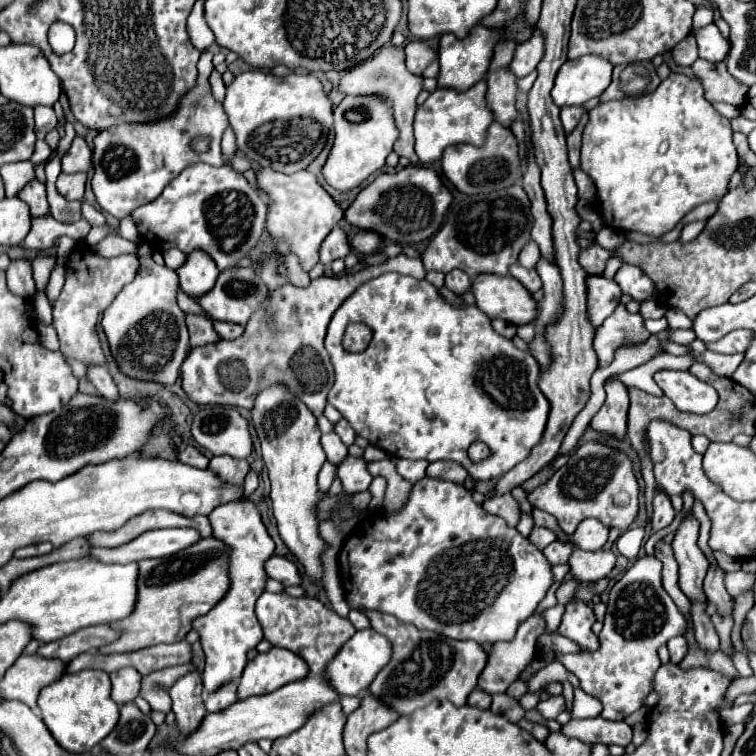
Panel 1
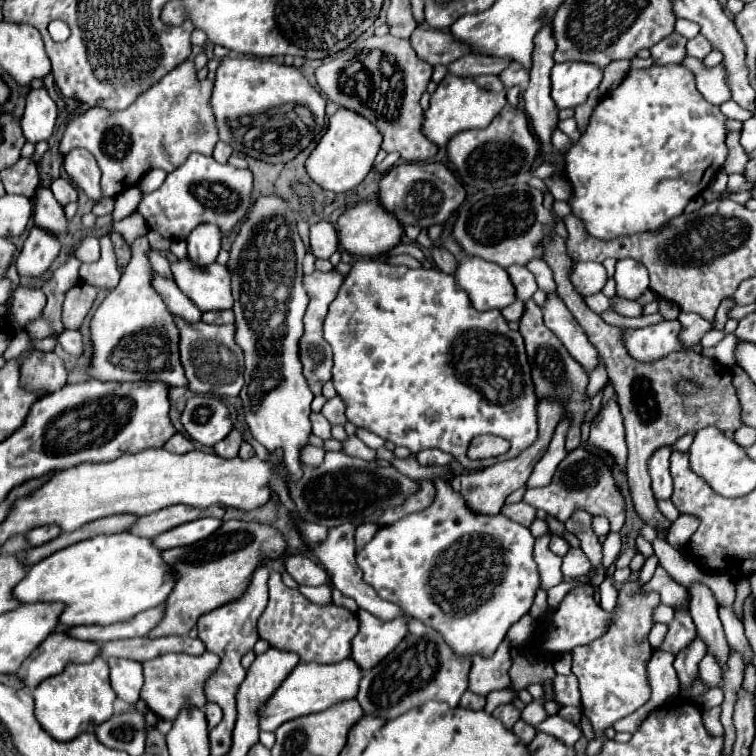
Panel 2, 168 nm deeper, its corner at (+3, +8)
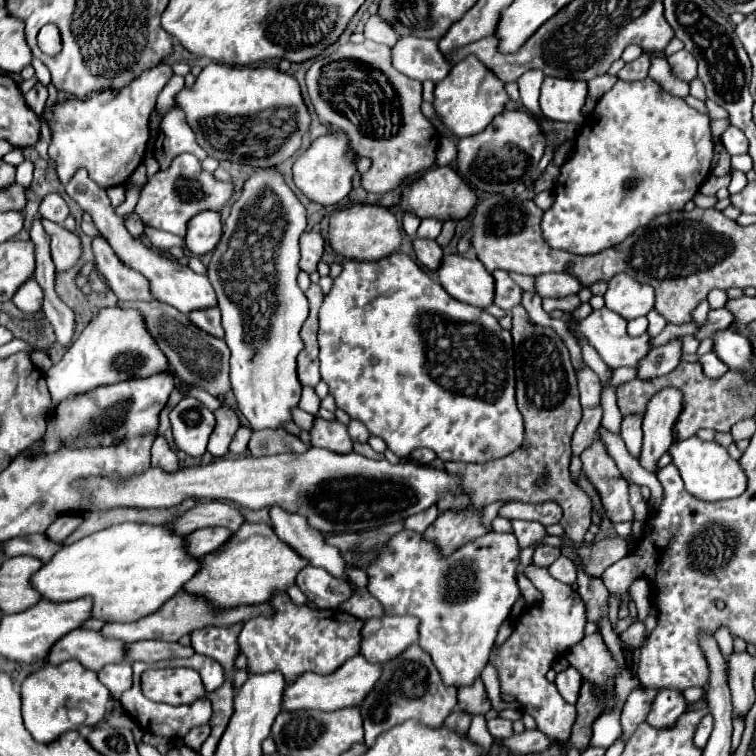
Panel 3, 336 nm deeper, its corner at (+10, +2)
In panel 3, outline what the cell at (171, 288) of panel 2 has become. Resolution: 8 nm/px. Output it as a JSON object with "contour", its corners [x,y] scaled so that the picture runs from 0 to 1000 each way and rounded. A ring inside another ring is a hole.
{"contour":[[[124,313],[122,319],[124,340],[130,348],[130,358],[140,366],[140,374],[161,398],[198,398],[198,380],[196,372],[180,361],[177,356],[167,353],[159,343],[153,343],[153,335],[143,324],[138,313]]]}

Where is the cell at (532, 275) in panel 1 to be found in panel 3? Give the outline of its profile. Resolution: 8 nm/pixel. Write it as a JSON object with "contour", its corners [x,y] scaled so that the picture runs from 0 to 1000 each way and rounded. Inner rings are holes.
{"contour":[[[656,356],[653,361],[653,377],[656,377],[656,390],[653,390],[653,403],[659,403],[667,411],[675,411],[683,406],[690,396],[690,382],[675,369],[675,364],[664,356]]]}

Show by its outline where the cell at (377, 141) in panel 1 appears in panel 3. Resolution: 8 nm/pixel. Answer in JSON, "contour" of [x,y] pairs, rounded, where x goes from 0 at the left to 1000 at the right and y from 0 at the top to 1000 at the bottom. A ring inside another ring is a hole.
{"contour":[[[452,173],[421,181],[392,213],[389,213],[389,245],[415,269],[444,271],[466,250],[466,231],[471,229],[468,200],[460,192],[460,181]]]}

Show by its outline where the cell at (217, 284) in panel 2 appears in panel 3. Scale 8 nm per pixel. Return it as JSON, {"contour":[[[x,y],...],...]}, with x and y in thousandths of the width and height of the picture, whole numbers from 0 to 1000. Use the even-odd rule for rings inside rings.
{"contour":[[[108,224],[103,226],[95,239],[87,245],[87,255],[114,279],[122,284],[122,292],[127,298],[127,303],[132,306],[132,311],[138,311],[138,316],[146,321],[146,327],[151,329],[153,340],[167,348],[169,353],[175,353],[177,358],[183,358],[185,364],[190,364],[198,374],[198,385],[201,385],[201,393],[209,396],[209,398],[217,398],[228,406],[233,406],[235,411],[241,414],[251,414],[257,409],[272,409],[272,406],[286,406],[286,390],[283,390],[283,382],[275,372],[272,364],[262,364],[257,361],[251,353],[243,353],[238,351],[235,345],[220,340],[217,335],[212,335],[209,329],[201,329],[198,324],[193,324],[190,319],[175,313],[169,308],[169,303],[164,300],[164,290],[159,284],[151,282],[151,274],[146,271],[146,263],[140,258],[140,250],[130,247],[119,234],[116,229]]]}

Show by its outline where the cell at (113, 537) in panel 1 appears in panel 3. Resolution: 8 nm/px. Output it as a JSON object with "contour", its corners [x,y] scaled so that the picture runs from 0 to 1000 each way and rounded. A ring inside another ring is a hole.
{"contour":[[[272,663],[272,665],[262,665],[257,673],[235,684],[230,689],[230,702],[235,708],[251,708],[254,702],[270,697],[299,697],[304,702],[312,702],[323,689],[325,687],[312,668],[294,663]]]}

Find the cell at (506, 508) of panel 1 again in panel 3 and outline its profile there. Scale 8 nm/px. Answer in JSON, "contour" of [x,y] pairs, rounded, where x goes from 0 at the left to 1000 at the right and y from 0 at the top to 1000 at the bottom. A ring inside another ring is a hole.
{"contour":[[[677,689],[677,697],[680,697],[680,708],[685,713],[688,726],[706,724],[725,708],[720,694],[709,692],[709,689]]]}

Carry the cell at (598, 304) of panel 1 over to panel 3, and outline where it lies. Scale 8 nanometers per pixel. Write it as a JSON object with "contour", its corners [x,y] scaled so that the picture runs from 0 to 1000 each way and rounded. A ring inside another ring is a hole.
{"contour":[[[725,361],[706,366],[706,382],[714,393],[749,393],[757,388],[765,388],[770,382],[767,372],[749,361]]]}

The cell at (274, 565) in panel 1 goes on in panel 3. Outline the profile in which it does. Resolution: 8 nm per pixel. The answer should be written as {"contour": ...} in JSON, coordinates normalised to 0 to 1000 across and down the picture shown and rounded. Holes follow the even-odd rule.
{"contour":[[[402,750],[392,763],[392,774],[421,806],[447,806],[450,798],[466,790],[466,774],[460,766],[444,766],[423,750]]]}

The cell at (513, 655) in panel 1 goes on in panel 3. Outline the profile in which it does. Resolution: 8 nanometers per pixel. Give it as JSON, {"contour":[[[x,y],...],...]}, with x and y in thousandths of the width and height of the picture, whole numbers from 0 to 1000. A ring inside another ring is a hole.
{"contour":[[[630,898],[622,909],[606,911],[606,938],[619,940],[619,946],[640,946],[648,940],[648,927],[635,898]]]}

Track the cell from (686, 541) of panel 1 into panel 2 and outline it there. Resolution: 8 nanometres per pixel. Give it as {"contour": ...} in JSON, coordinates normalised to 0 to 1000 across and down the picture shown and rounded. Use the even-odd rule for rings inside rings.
{"contour":[[[917,771],[911,776],[911,811],[917,824],[922,827],[925,843],[935,851],[935,861],[951,869],[951,877],[956,885],[962,885],[959,874],[964,866],[964,853],[956,840],[954,821],[948,816],[948,795],[940,784],[940,779],[930,771]]]}

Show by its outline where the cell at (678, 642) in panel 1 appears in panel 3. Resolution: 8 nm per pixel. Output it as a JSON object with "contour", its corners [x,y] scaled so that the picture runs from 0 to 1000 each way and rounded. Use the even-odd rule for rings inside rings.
{"contour":[[[844,906],[844,909],[833,917],[833,922],[831,922],[828,933],[825,933],[825,940],[823,940],[823,972],[820,972],[820,978],[823,978],[825,983],[828,983],[828,980],[833,978],[833,972],[841,967],[841,962],[854,951],[857,938],[860,938],[860,933],[862,933],[868,917],[870,917],[868,911],[857,911],[857,909],[852,909],[852,906]]]}

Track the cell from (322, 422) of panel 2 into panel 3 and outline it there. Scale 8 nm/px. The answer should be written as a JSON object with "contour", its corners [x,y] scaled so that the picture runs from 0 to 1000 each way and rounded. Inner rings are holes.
{"contour":[[[389,538],[389,541],[386,541],[386,557],[389,557],[389,560],[397,565],[397,567],[410,570],[415,552],[413,552],[413,549],[407,549],[405,544],[399,544],[397,538]]]}

